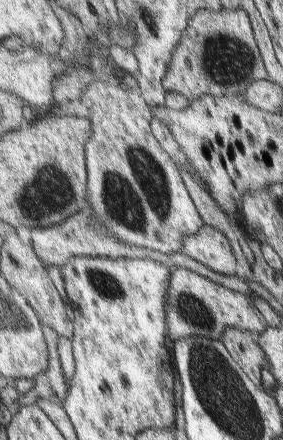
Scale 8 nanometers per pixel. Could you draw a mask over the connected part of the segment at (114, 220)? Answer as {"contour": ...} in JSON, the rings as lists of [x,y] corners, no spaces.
{"contour":[[[101,73],[85,91],[82,101],[89,110],[93,125],[93,137],[89,139],[85,149],[89,171],[87,196],[93,212],[101,224],[117,238],[133,246],[150,248],[165,254],[182,252],[184,240],[196,235],[205,224],[184,185],[179,165],[154,135],[151,126],[153,113],[141,90],[124,89],[124,86],[116,85],[114,81],[107,81]]]}

